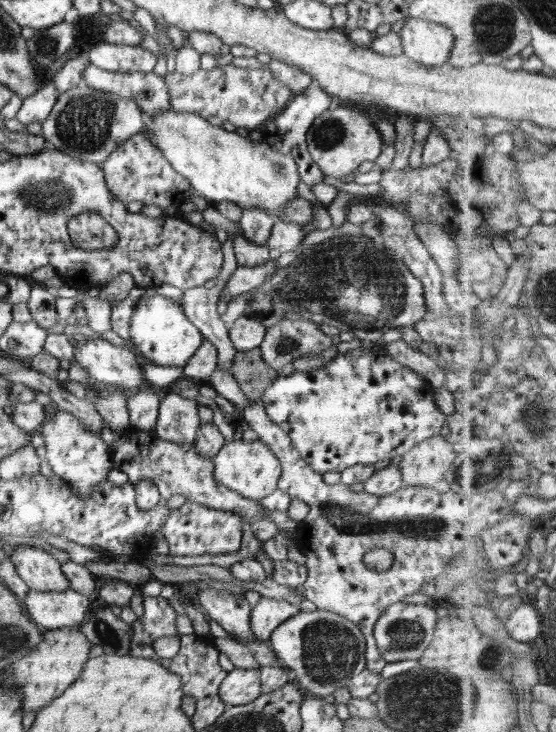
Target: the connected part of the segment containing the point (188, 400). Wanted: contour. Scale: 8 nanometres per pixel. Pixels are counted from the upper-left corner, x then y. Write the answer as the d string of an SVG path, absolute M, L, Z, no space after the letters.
M166 393L159 402L155 434L174 444L194 444L200 430L198 403L193 394Z

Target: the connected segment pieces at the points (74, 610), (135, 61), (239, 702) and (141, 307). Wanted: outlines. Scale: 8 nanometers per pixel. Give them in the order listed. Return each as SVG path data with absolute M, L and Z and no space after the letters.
M72 588L64 592L30 589L22 608L40 628L46 630L78 628L92 608L93 597Z
M99 43L88 52L90 63L98 68L127 73L140 71L147 73L154 70L158 56L141 46Z
M260 669L232 670L219 686L219 696L226 706L242 706L261 696Z
M162 295L140 297L134 306L130 337L141 354L158 366L184 368L205 340L200 330L184 314L178 301Z

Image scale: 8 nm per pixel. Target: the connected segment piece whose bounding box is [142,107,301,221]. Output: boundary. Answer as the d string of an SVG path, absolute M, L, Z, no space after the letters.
M171 107L166 114L146 116L142 132L150 135L150 139L158 149L162 150L162 155L172 164L172 168L188 179L196 197L204 203L214 205L220 202L232 202L243 210L261 209L268 217L283 221L285 207L298 196L301 176L295 158L274 150L266 142L252 141L249 137L242 137L234 131L229 132L222 127L213 126L198 114L180 112Z

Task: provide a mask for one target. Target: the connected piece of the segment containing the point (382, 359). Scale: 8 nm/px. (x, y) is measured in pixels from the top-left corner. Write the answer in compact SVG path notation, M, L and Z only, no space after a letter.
M362 346L346 353L340 353L334 356L327 364L318 368L312 368L309 372L295 371L288 376L279 376L264 390L260 402L265 406L268 418L288 433L294 448L298 450L300 456L311 466L312 470L319 472L320 475L324 475L326 472L341 473L344 469L354 465L374 465L376 462L382 462L382 460L392 460L396 456L403 457L416 444L420 444L420 442L424 442L428 438L442 434L443 427L447 421L447 408L443 394L427 383L416 371L400 364L400 362L393 359L390 355L384 356L382 354L376 360L373 347L368 349Z

